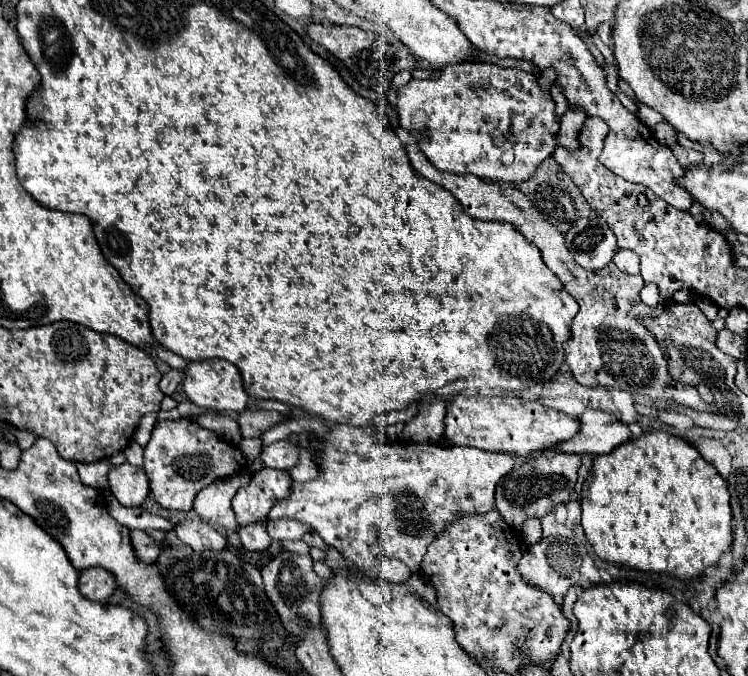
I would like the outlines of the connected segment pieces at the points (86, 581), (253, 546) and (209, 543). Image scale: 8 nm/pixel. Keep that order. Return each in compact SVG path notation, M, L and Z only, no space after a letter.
M88 567L80 571L78 579L80 593L90 601L104 601L116 591L116 581L112 573L108 573L102 567Z
M264 523L244 525L238 531L238 535L242 539L244 549L248 549L248 551L266 551L270 547L270 543L272 543L272 539L268 537L268 533L264 529Z
M180 521L176 535L194 551L222 551L226 547L226 537L202 521Z

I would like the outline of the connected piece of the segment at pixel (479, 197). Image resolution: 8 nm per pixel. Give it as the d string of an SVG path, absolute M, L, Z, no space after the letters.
M416 139L406 143L406 153L408 153L410 165L426 179L448 189L462 203L464 211L470 217L512 223L516 229L522 231L522 235L530 243L534 243L542 251L542 259L548 265L548 269L552 269L560 277L560 281L564 283L564 289L580 305L580 311L572 321L572 337L564 345L566 363L580 385L590 389L602 387L602 389L628 391L636 395L634 401L644 407L650 407L656 401L674 401L686 407L694 407L698 411L720 413L716 407L700 399L694 385L676 381L670 375L668 361L660 345L656 343L656 337L644 327L644 321L660 317L666 311L666 307L672 303L672 299L660 299L656 307L646 305L640 299L640 289L644 287L642 277L622 273L614 263L608 263L598 271L588 271L580 267L564 247L564 233L560 233L554 225L550 225L544 217L540 217L540 211L530 203L530 199L516 185L480 181L480 177L476 175L456 177L452 173L440 173L424 157L424 153L420 153L420 145Z

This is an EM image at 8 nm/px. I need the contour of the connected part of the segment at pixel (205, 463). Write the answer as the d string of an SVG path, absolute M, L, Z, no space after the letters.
M192 419L158 421L152 439L144 447L144 473L150 485L150 497L166 509L190 511L196 495L212 481L234 475L246 465L238 447L222 441L214 431L200 427Z

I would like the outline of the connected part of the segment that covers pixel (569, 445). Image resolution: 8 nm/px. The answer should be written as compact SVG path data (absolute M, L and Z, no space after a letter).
M586 409L584 415L580 417L580 423L582 423L582 431L576 437L572 437L572 441L566 441L564 445L550 449L550 453L562 451L562 453L576 453L576 455L582 453L602 455L602 453L610 453L620 443L634 439L630 427L622 423L616 415L610 415L606 411Z

